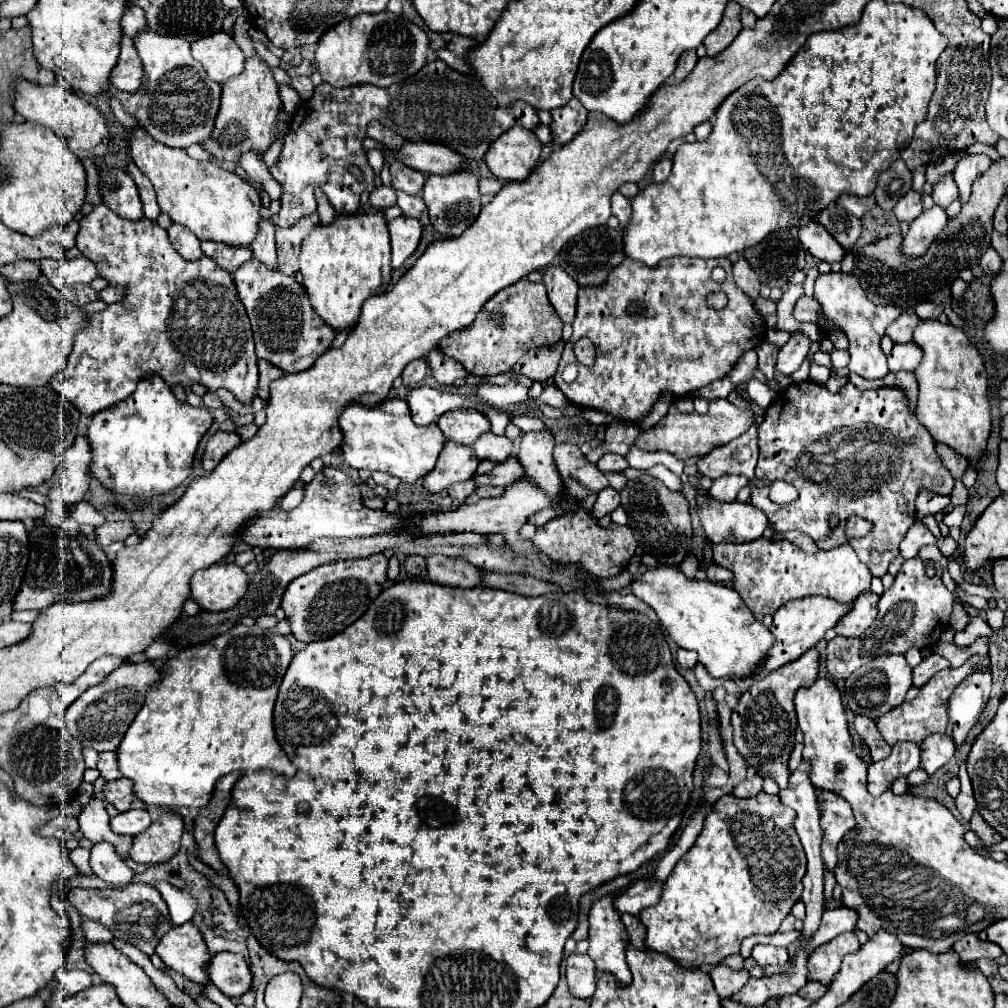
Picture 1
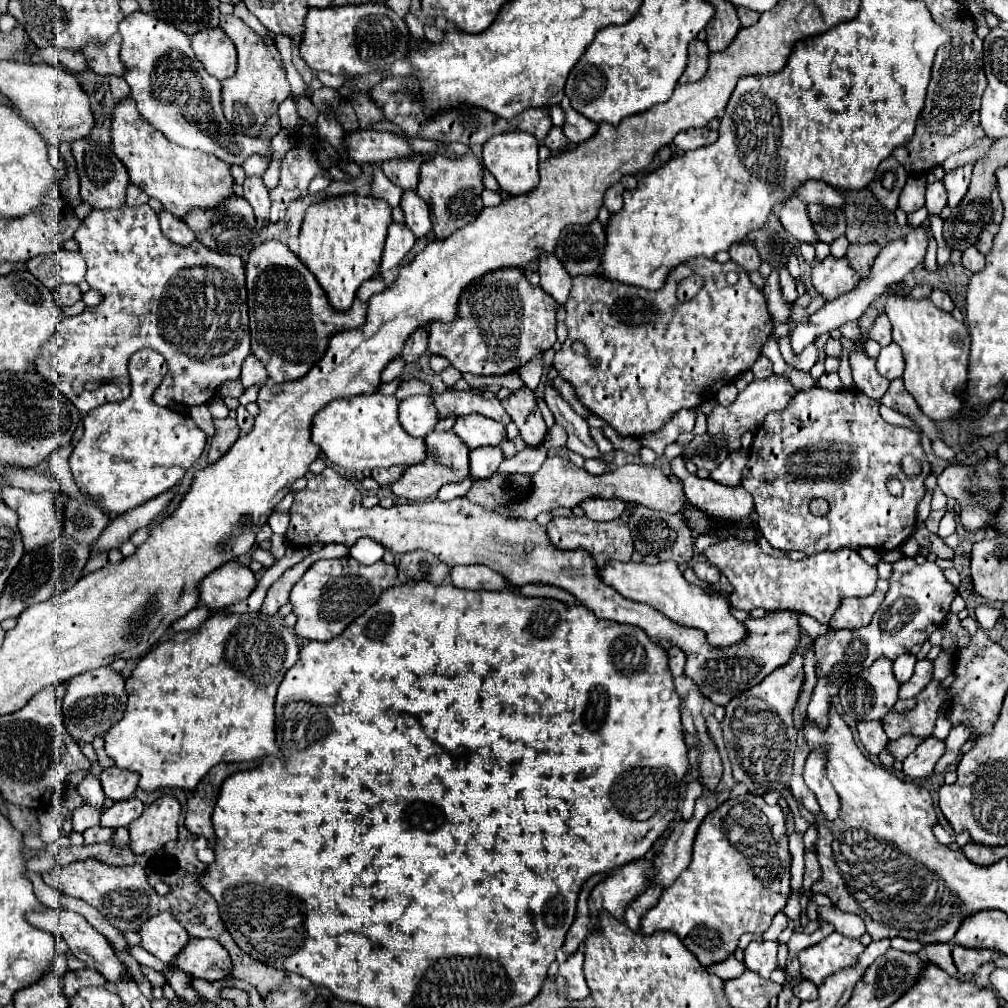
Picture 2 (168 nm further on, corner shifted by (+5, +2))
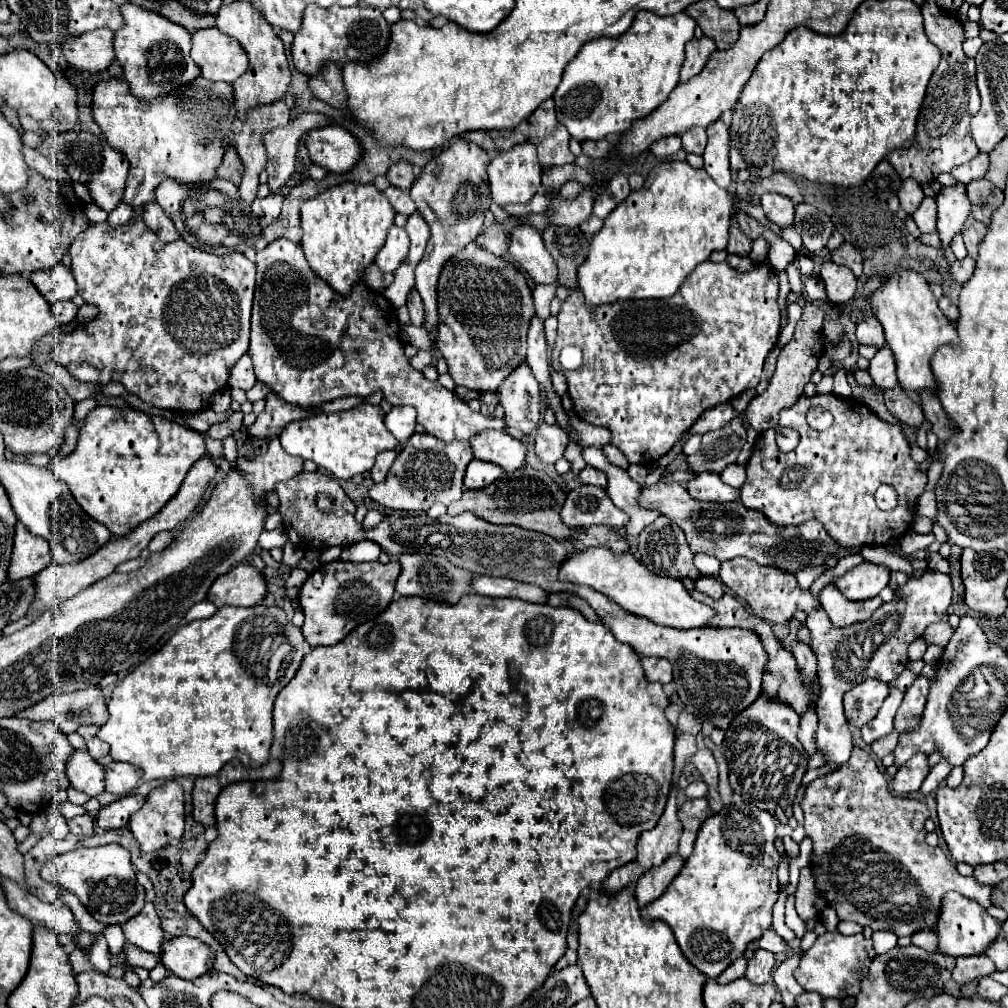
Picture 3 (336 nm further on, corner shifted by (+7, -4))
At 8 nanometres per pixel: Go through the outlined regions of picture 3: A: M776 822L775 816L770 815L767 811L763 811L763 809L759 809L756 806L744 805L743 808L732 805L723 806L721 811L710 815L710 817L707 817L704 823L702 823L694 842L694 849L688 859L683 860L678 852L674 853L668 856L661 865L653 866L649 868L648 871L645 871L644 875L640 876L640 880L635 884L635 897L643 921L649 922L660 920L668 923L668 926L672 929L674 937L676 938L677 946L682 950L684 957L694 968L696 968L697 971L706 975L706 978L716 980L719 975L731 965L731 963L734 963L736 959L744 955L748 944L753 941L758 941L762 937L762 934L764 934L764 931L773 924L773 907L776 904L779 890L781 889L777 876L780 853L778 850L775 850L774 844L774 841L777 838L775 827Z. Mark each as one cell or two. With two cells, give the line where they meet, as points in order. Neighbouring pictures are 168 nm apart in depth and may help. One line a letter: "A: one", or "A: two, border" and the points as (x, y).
A: two, border (685, 860), (680, 870), (665, 889), (656, 898), (639, 908)

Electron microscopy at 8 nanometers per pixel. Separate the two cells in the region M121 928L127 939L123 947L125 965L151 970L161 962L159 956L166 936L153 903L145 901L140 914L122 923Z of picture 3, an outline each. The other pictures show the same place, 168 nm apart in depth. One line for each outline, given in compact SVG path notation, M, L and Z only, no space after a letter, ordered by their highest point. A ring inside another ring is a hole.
M150 901L144 902L139 915L134 915L122 923L125 939L150 954L160 956L165 934L161 931L160 917Z
M127 940L124 942L123 959L127 966L131 967L137 965L138 967L144 967L144 969L147 970L153 969L161 962L159 956L150 954Z

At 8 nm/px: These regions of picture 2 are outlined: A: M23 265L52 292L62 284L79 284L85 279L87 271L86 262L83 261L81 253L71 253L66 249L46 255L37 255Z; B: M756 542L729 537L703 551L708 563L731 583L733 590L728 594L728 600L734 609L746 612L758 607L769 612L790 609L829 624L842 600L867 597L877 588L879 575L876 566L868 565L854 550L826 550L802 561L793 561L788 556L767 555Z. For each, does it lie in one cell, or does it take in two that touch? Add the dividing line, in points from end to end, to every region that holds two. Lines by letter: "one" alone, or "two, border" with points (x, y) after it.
A: one
B: one

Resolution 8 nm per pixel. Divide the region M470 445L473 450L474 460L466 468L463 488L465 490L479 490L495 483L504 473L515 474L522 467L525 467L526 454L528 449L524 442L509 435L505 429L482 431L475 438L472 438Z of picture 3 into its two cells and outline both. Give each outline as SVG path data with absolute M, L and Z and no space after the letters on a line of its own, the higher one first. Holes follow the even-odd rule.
M505 429L482 431L478 435L475 435L475 438L472 438L470 445L476 459L493 463L497 467L500 467L504 473L515 474L515 471L519 471L519 469L525 467L524 460L528 453L526 445L524 445L523 441L509 435Z
M474 458L466 468L463 479L463 488L465 490L483 489L483 487L495 483L496 479L499 479L503 474L503 470L493 463L479 461Z

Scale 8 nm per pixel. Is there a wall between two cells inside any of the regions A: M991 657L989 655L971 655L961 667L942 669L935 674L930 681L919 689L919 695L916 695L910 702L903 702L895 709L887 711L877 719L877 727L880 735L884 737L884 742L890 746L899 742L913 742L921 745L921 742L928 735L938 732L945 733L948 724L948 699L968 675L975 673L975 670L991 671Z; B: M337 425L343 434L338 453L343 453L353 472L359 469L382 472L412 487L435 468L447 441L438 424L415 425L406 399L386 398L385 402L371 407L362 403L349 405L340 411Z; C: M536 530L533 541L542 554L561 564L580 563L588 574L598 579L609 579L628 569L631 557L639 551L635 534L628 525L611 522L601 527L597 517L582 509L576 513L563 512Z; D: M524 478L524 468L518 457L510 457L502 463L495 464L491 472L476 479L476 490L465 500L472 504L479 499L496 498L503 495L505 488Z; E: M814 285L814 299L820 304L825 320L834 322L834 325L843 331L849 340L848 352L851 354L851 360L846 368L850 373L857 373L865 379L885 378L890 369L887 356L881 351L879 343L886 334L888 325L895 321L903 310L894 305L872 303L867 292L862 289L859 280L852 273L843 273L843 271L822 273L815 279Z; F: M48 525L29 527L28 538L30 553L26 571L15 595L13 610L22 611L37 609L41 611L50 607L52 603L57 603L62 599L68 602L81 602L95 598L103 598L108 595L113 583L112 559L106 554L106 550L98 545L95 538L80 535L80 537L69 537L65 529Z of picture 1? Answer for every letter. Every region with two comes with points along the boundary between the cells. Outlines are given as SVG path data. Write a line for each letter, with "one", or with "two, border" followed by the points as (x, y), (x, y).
A: one
B: one
C: one
D: two, border (476, 486), (491, 484), (500, 485), (504, 488)
E: one
F: one

